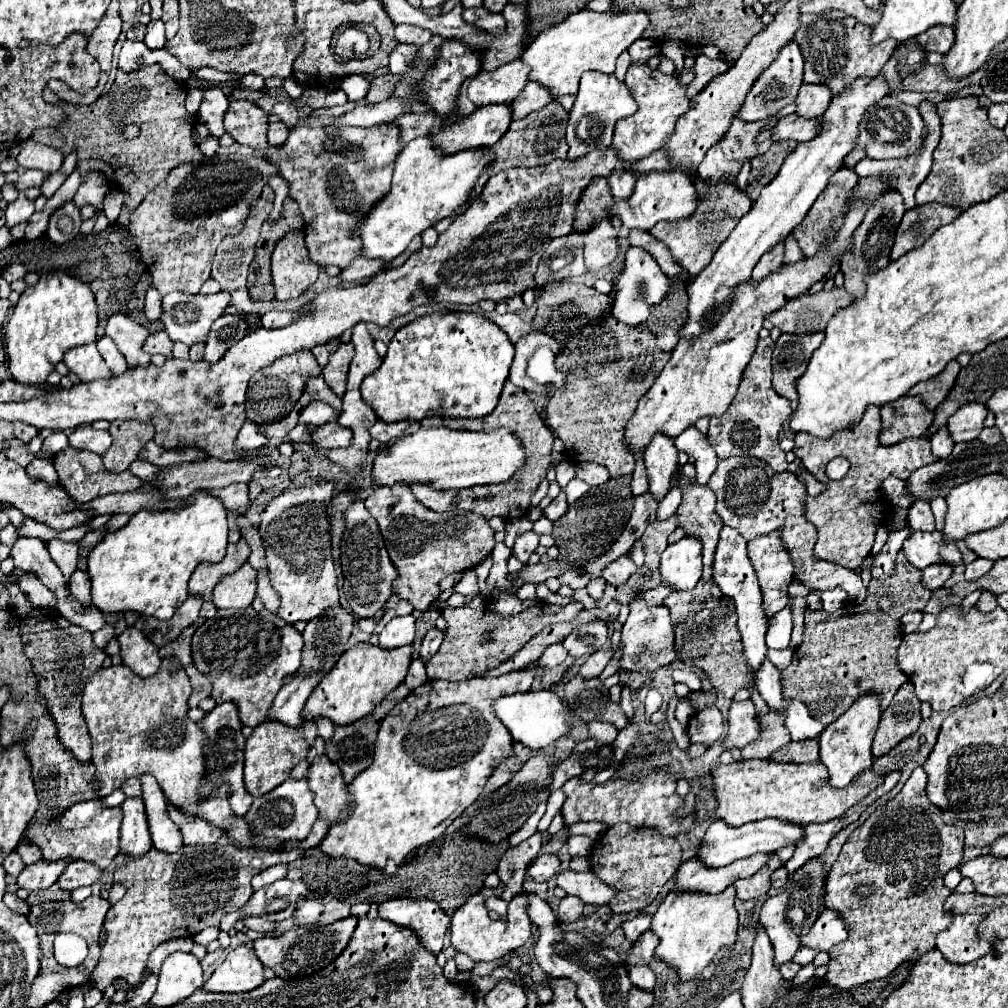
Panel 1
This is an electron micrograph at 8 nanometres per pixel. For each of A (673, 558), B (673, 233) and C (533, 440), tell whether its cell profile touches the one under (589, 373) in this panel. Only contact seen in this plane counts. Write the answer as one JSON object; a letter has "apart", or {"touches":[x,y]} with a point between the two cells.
{"A":"apart","B":"apart","C":{"touches":[548,426]}}

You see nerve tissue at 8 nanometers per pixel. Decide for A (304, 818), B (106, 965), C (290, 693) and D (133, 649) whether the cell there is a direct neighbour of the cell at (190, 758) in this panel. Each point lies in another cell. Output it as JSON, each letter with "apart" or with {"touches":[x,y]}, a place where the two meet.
{"A":{"touches":[266,838]},"B":{"touches":[265,847]},"C":"apart","D":{"touches":[141,675]}}

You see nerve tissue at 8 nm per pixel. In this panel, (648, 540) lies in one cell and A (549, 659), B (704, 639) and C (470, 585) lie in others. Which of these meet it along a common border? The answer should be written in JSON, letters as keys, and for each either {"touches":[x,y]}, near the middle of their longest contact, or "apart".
{"A":"apart","B":"apart","C":"apart"}

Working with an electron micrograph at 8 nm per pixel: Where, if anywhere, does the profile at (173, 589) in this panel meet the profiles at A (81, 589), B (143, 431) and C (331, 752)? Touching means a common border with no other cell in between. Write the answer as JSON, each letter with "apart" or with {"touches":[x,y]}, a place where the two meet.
{"A":{"touches":[90,586]},"B":"apart","C":"apart"}

